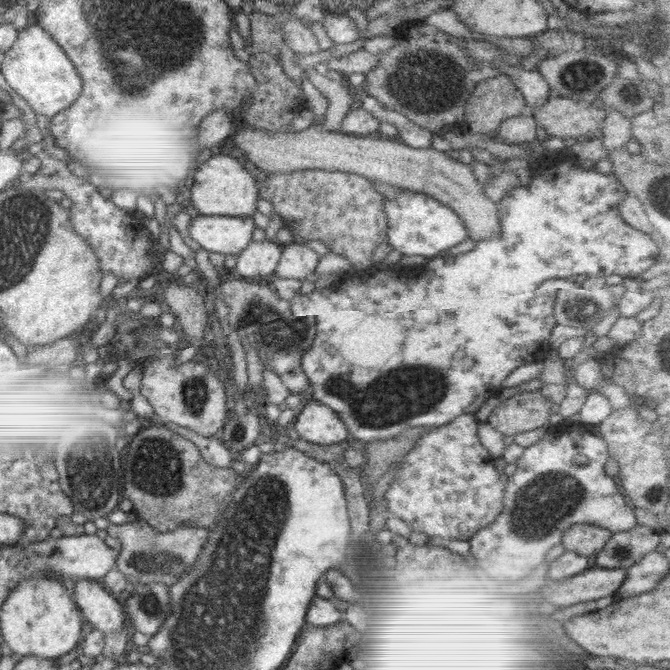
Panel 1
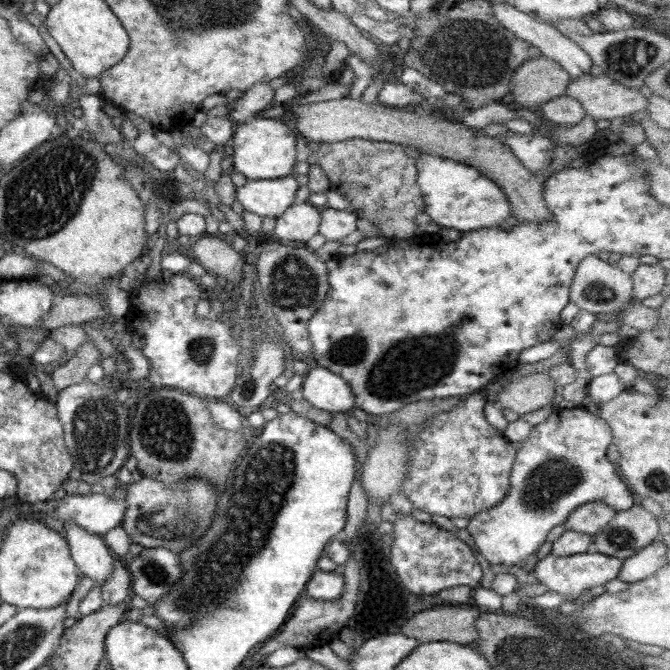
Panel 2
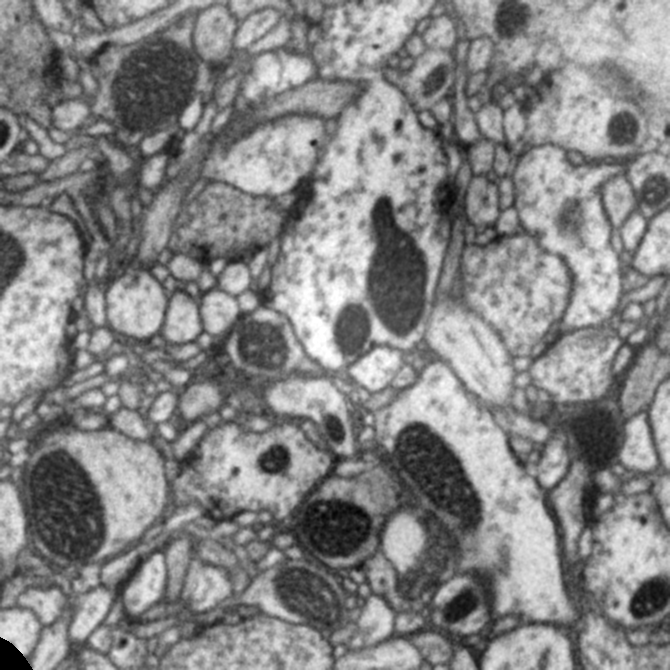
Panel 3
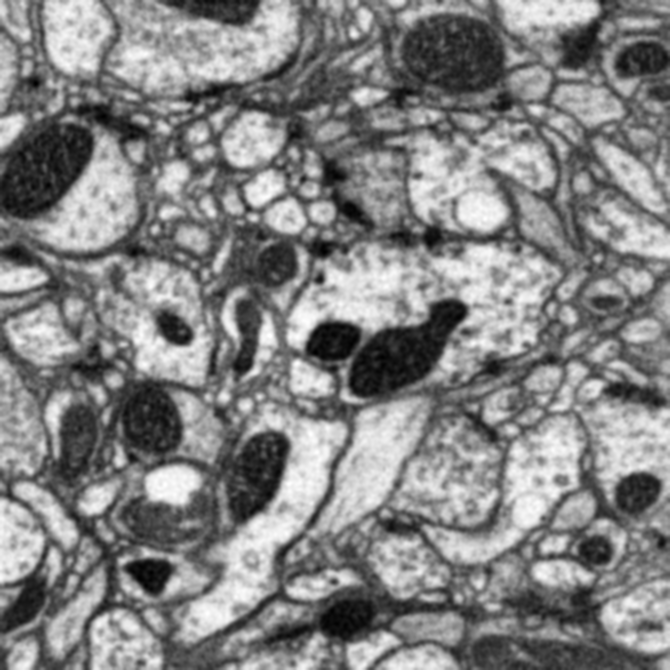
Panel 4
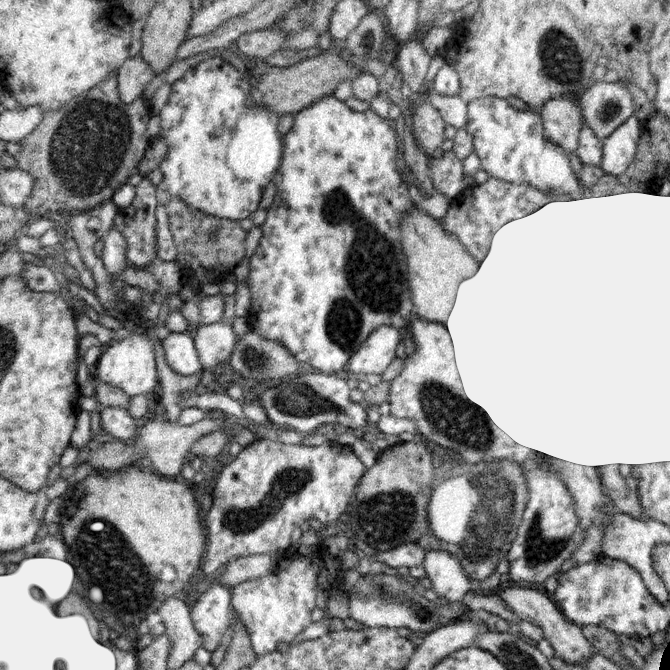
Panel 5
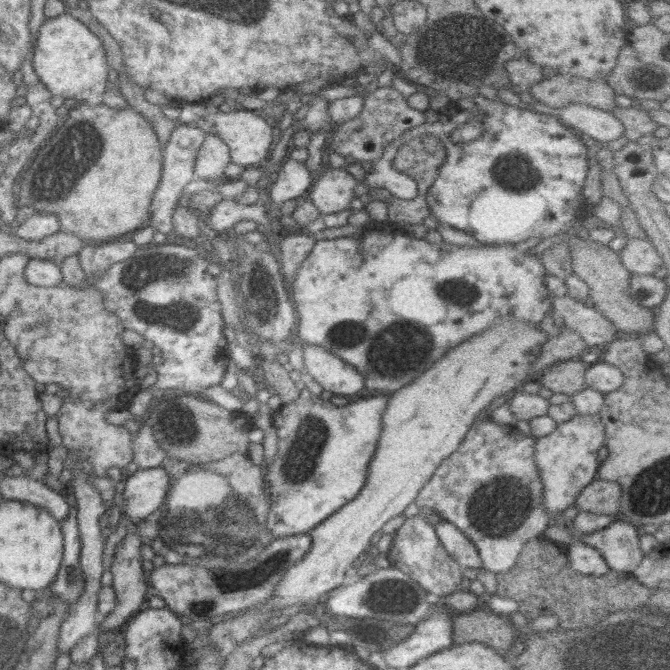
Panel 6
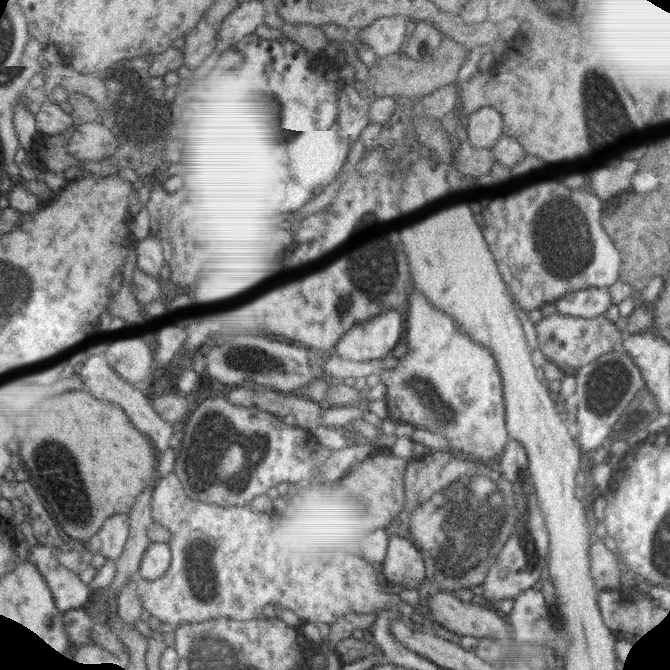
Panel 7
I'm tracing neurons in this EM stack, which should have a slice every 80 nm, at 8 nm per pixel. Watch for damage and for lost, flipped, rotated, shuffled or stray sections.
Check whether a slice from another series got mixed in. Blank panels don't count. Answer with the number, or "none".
none

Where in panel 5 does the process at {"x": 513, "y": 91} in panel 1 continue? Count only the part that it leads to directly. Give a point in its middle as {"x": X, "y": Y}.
{"x": 135, "y": 76}

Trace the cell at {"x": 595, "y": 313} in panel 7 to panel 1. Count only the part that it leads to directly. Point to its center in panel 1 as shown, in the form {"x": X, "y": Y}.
{"x": 559, "y": 483}

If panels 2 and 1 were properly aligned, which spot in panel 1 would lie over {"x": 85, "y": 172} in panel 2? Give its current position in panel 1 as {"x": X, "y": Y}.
{"x": 43, "y": 218}

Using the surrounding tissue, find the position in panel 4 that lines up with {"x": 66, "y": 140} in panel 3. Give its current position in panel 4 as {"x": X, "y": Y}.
{"x": 367, "y": 3}

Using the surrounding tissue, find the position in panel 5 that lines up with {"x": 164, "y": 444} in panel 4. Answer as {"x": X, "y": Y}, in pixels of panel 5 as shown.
{"x": 412, "y": 511}

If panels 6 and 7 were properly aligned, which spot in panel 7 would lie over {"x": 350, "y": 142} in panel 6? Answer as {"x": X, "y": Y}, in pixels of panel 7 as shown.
{"x": 183, "y": 260}

